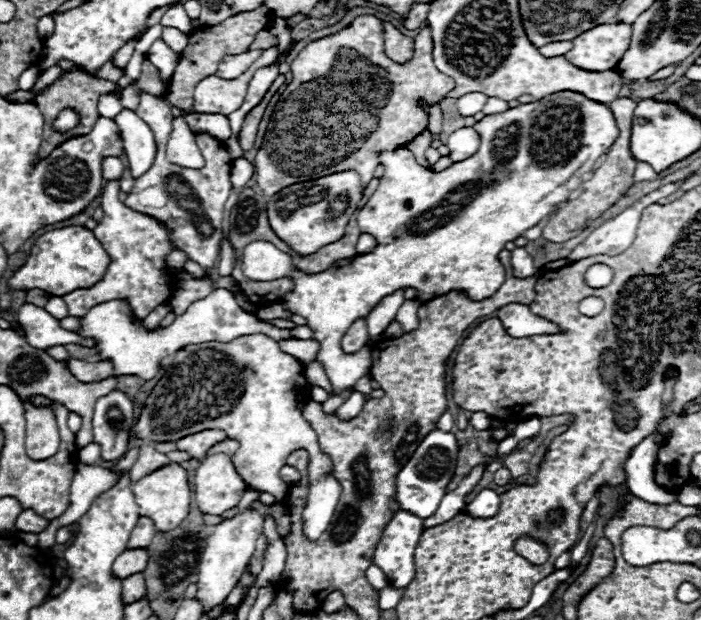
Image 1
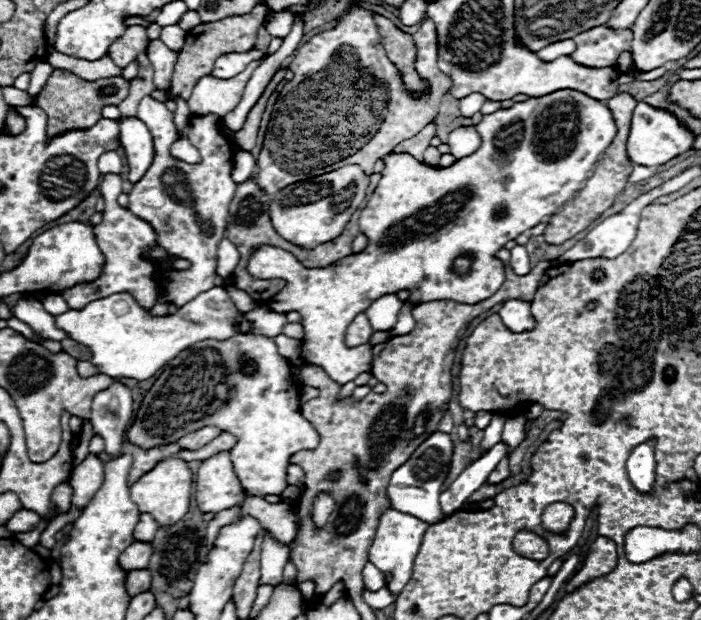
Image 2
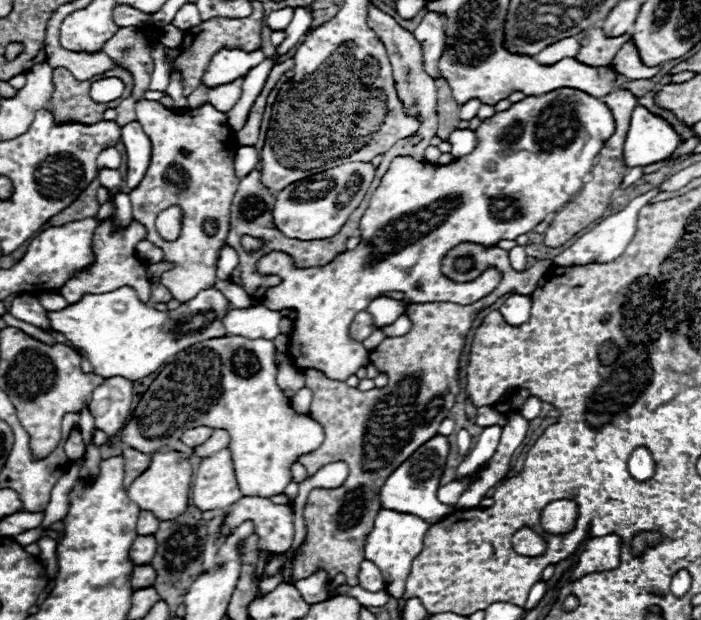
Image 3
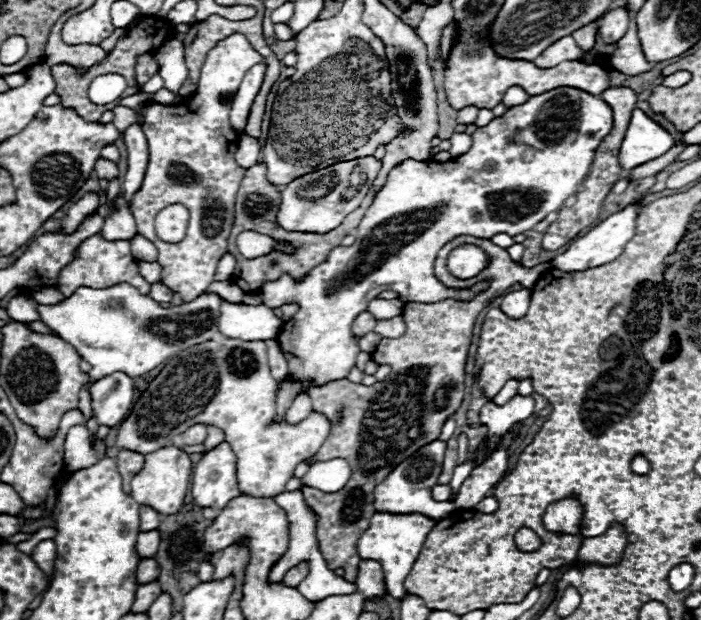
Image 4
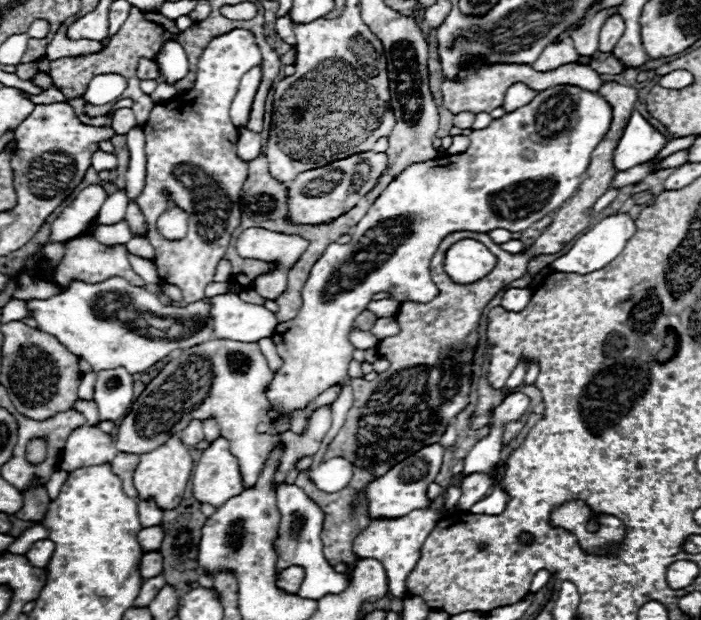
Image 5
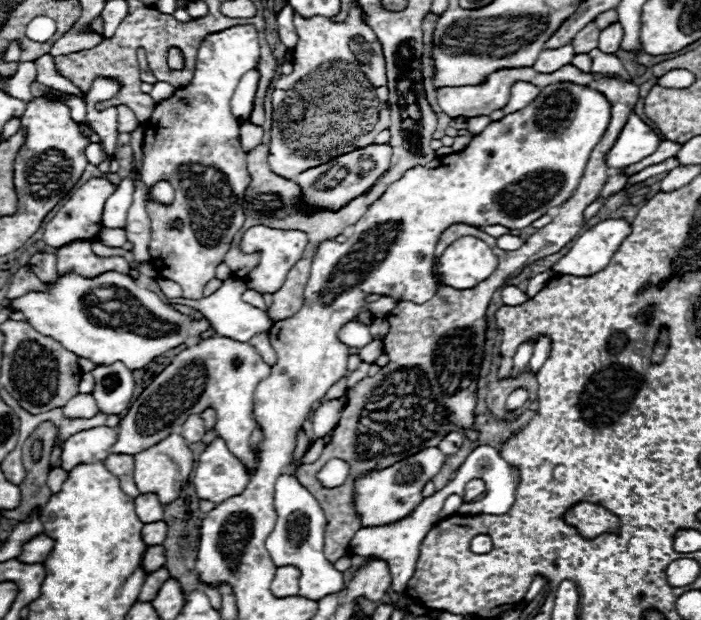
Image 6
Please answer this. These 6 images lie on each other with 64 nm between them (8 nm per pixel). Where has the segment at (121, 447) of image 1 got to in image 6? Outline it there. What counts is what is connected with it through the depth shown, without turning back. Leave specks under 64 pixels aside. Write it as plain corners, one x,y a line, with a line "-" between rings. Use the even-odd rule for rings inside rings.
124,364
100,366
92,370
96,380
94,384
94,400
104,414
122,414
130,408
134,392
133,373

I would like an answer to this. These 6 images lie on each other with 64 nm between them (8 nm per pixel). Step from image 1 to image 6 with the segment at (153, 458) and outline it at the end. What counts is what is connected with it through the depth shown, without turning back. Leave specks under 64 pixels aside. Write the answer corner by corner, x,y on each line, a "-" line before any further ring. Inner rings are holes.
112,454
104,460
104,464
114,476
118,476
120,486
128,496
136,498
140,494
136,484
134,484
134,478
132,478
132,474
134,474
134,456
130,456
130,454

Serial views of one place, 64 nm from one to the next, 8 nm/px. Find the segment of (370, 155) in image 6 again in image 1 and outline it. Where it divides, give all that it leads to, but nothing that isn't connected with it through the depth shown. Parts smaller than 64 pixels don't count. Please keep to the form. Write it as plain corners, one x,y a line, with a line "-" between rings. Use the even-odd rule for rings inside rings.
338,172
318,180
300,182
294,186
282,188
282,192
274,194
268,200
268,220
274,234
290,244
294,252
300,256
308,256
318,252
318,248
332,244
344,236
344,228
350,216
358,210
358,202
362,198
360,192
360,176
356,172

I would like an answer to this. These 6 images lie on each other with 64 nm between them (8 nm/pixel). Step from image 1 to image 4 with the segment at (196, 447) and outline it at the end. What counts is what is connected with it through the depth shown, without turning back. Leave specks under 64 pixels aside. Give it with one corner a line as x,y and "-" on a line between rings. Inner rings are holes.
196,424
196,426
190,426
184,434
182,434
182,440
184,444
192,446
192,444
202,444
208,436
208,428
204,424

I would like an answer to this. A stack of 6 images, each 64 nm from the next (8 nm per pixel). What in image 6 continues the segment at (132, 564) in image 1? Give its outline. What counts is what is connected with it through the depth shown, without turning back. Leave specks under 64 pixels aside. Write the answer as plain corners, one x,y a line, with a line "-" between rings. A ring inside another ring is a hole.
152,522
152,524
144,524
142,528
142,540
146,546
154,546
154,544
162,544
162,540
166,538
166,524
160,522

